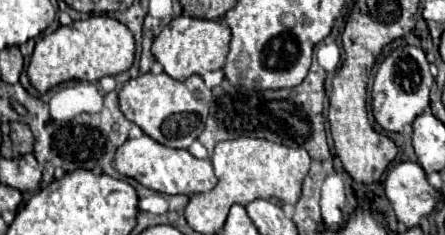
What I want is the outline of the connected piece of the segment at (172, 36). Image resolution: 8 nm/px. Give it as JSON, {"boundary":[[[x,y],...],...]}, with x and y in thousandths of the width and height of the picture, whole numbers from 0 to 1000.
{"boundary":[[[396,68],[351,153],[342,187],[346,247],[369,281],[369,306],[391,340],[418,340],[431,315],[458,315],[467,298],[494,298],[512,238],[517,119],[494,85],[445,85],[431,68]]]}

